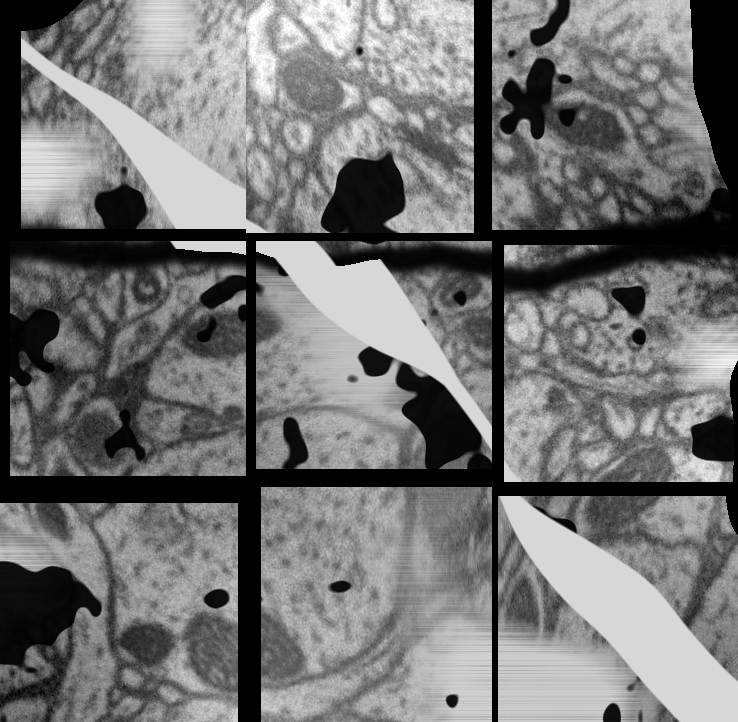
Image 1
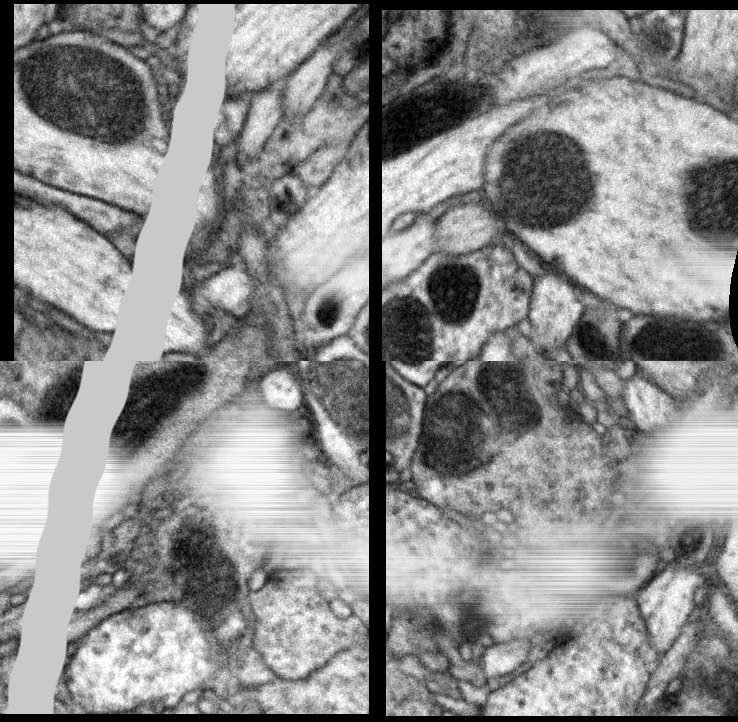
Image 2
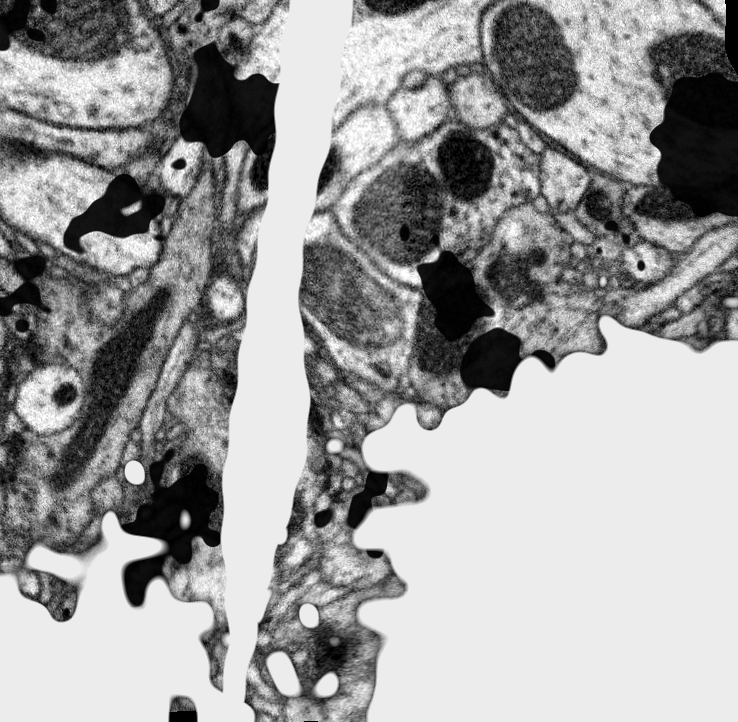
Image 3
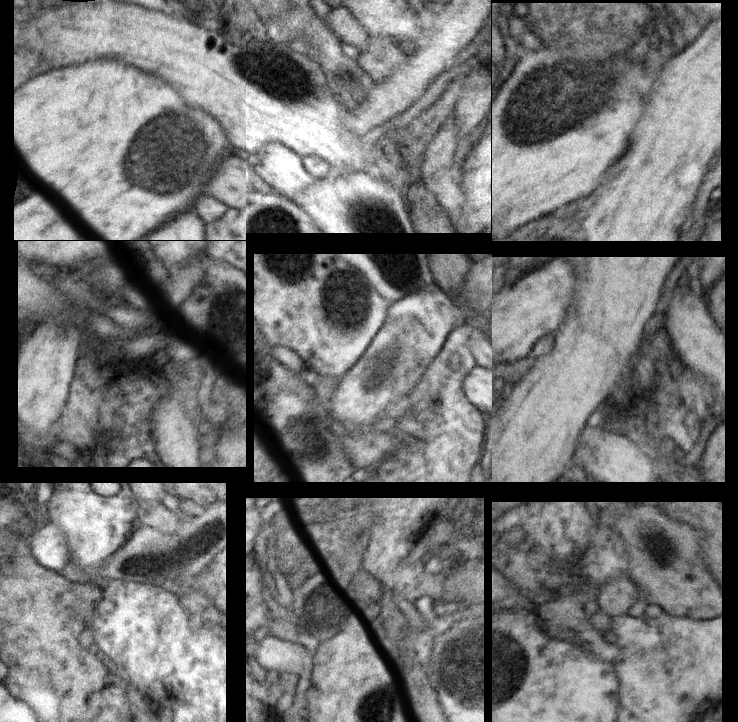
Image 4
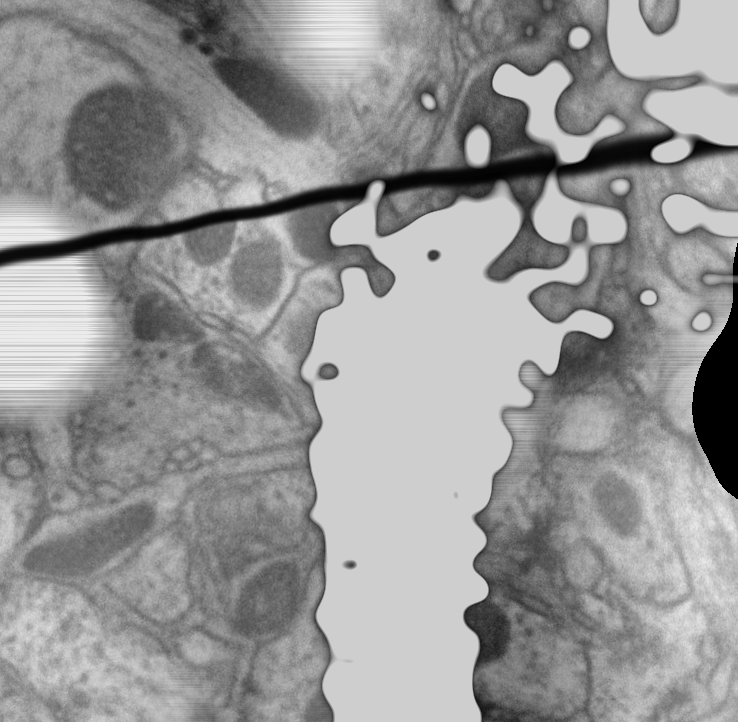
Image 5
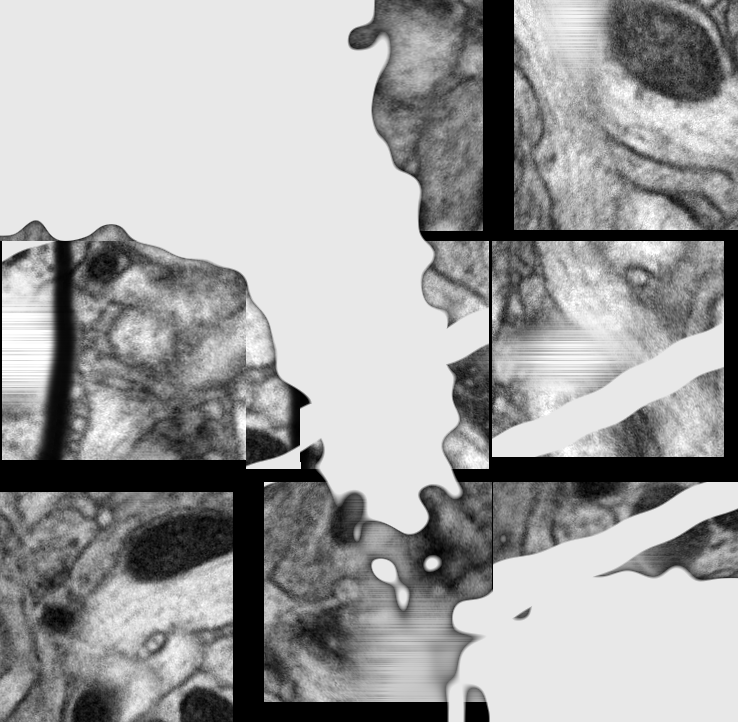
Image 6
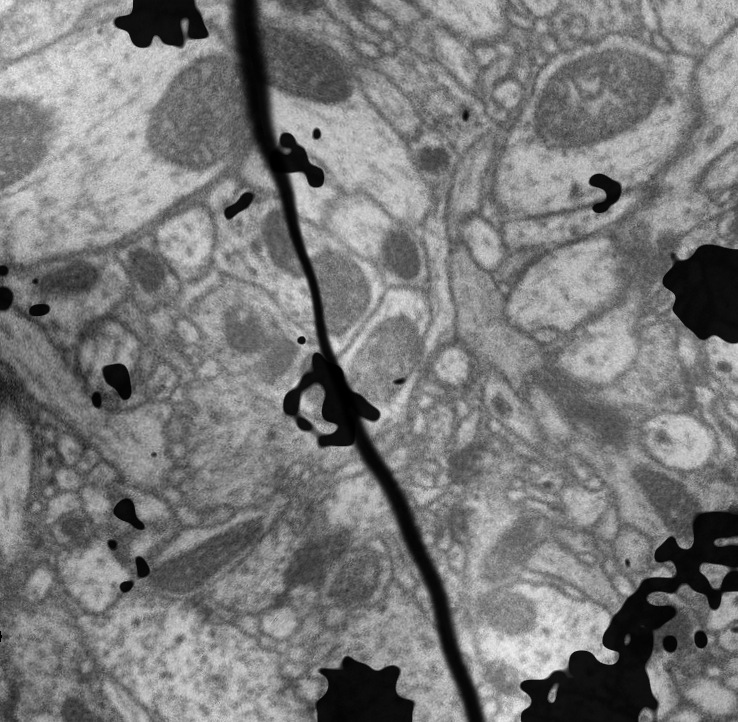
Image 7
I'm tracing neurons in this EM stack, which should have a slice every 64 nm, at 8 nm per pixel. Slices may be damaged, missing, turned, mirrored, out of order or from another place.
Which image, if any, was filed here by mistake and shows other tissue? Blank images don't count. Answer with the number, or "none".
1

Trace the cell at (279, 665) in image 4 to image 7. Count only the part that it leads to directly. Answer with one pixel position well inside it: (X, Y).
(276, 621)

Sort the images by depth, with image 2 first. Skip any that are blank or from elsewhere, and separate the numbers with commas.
2, 3, 7, 6, 5, 4

